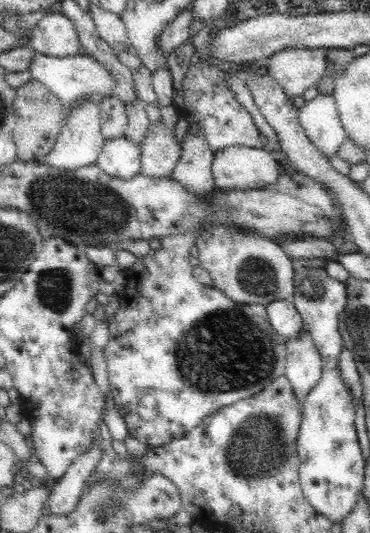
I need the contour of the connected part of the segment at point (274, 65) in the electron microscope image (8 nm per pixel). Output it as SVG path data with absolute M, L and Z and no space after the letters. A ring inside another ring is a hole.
M287 48L265 58L263 63L287 96L302 95L326 74L327 49Z

